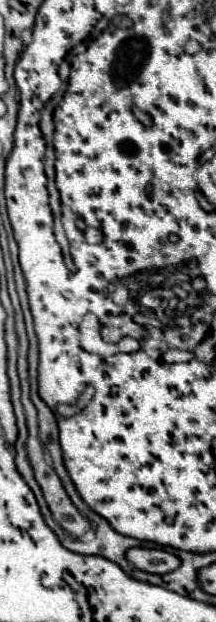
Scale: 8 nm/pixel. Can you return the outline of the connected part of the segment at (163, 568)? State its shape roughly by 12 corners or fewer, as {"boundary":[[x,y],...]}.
{"boundary":[[130,548],[136,568],[168,574],[182,564],[162,548]]}

